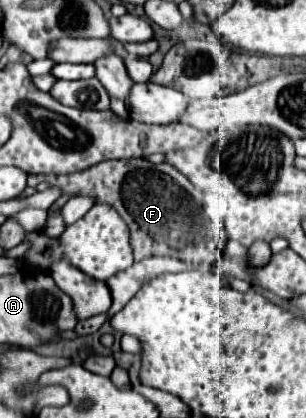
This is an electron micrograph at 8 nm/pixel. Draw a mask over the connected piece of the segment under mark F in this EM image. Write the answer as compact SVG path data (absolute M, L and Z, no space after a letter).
M131 158L131 160L107 160L101 164L95 164L87 170L73 172L73 174L29 174L27 186L37 186L41 182L47 182L51 188L59 188L63 196L91 196L95 198L97 204L109 204L113 206L119 216L125 220L129 226L129 240L133 248L135 260L147 258L147 256L177 256L181 260L189 262L205 262L205 264L215 264L223 252L225 246L225 226L215 226L209 220L209 214L205 214L203 204L205 204L205 194L189 182L187 176L183 176L175 166L165 164L153 164L145 158Z

